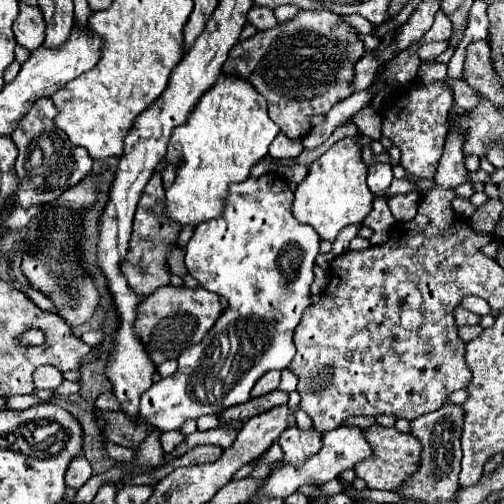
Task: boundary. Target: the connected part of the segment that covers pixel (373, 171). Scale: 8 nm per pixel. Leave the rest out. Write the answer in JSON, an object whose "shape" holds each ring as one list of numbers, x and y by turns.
{"shape":[[373,164,369,166,369,174,367,174,367,186,373,194,383,194,387,190,387,186,393,180,393,172,389,164]]}

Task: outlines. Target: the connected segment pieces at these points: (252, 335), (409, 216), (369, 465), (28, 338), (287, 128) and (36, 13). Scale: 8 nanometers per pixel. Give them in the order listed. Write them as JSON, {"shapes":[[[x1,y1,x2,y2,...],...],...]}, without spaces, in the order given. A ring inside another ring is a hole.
{"shapes":[[[265,174,261,178,249,178,229,188,231,190,225,214,221,218,213,218,211,222,203,222,201,226,197,226,185,250,185,266,189,274,197,278,203,288,227,298,229,308,223,310,213,330,209,330,199,344,193,344,179,354,177,372,173,376,161,378,141,396,141,418,163,432,179,430,179,426,189,418,197,420,203,414,221,414,225,408,247,402,251,398,251,388,263,374,287,368,295,356,293,330,297,328,301,314,311,304,309,286,315,278,313,266,319,254,321,240,311,226,305,226,293,218,293,192,287,188,287,182,277,174],[237,322,249,322,251,326,231,328]],[[393,196,387,200,387,204,397,222,407,222,407,220,413,220,417,214,419,196]],[[367,426,363,428,365,438,371,446,371,458,365,458,353,466,355,474,367,482,369,488,377,490,397,490,397,486,417,470,419,454,421,454,421,444,411,436,411,434,401,434,395,428,385,428,385,426]],[[31,328,31,330,25,330,17,340,21,342,21,346,39,346,39,344,45,344,45,332]],[[301,10,293,20,239,42,229,52,223,74,237,74,249,80,265,96,269,116,281,132,287,138,303,138,311,128,309,116,327,114,335,102,349,96,349,78,353,78,353,66,363,54,365,48,357,32,337,14]],[[23,4,19,6,19,16,13,24,13,34,17,38,17,44,27,48,29,52,37,50,37,46,45,40,45,20,41,16,41,8]]]}

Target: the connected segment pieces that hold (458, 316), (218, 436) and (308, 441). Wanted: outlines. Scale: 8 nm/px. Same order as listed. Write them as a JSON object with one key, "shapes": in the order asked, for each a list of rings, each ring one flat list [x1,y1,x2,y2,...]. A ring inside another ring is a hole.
{"shapes":[[[457,306,455,308,455,322,457,326,463,326,463,324,479,324,479,316,477,314,471,314,469,310]],[[225,426,225,428,213,428,213,430,207,430,207,432,193,432,187,436,187,440,171,454,167,454,167,462,171,462,173,458,185,454,185,450,197,446,197,444,215,444,215,446,221,446,221,448,229,448,233,444,233,440,237,438,237,430]],[[299,426,287,428,281,438,279,444,283,448,283,460,299,466,299,462,303,462,305,458,309,458,309,454,315,454,321,448,321,430,311,428,311,430,301,430]]]}

